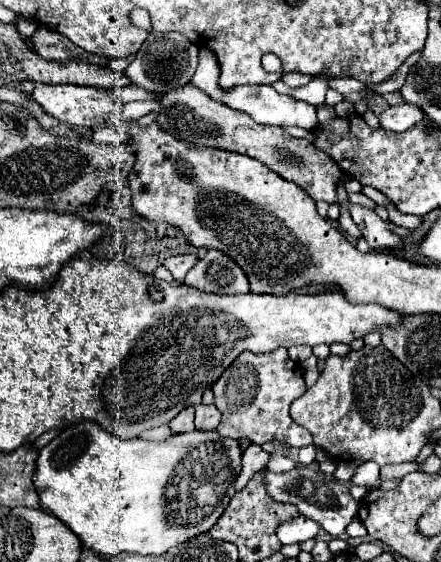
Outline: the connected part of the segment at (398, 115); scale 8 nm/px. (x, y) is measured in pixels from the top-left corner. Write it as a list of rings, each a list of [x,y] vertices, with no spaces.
[[[402,103],[402,105],[392,105],[392,107],[384,109],[378,119],[384,129],[400,133],[400,131],[406,131],[412,125],[416,125],[422,117],[424,117],[424,113],[418,111],[418,107],[414,107],[410,103]]]

